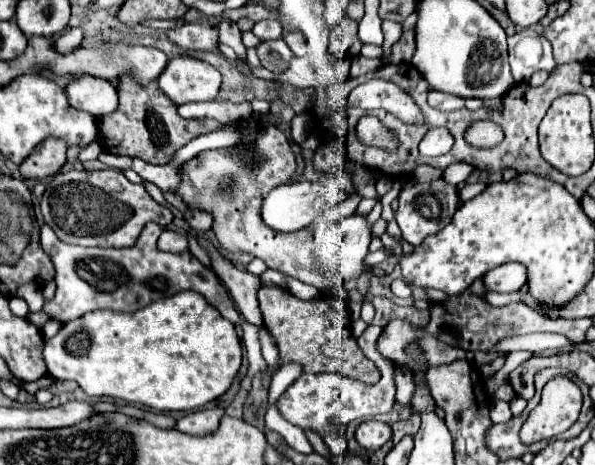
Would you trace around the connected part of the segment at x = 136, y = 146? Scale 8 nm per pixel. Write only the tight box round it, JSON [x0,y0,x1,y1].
[97,74,221,164]

